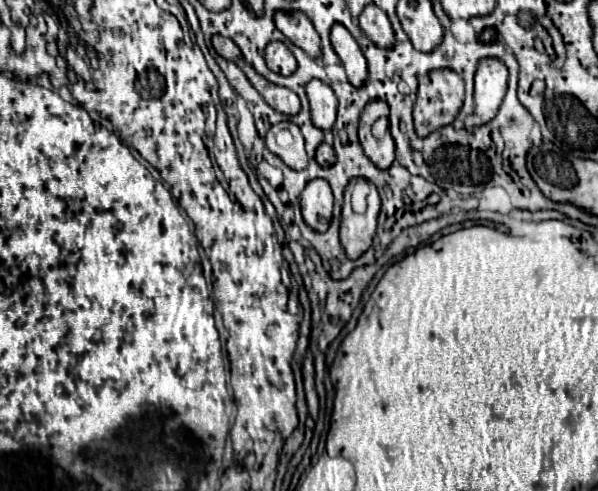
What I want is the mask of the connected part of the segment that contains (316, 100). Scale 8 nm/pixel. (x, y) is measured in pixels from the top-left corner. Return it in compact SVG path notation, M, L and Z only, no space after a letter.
M312 79L306 85L306 93L314 125L320 127L322 131L328 131L336 121L336 109L338 109L338 99L332 87L328 83L322 83L320 79Z

